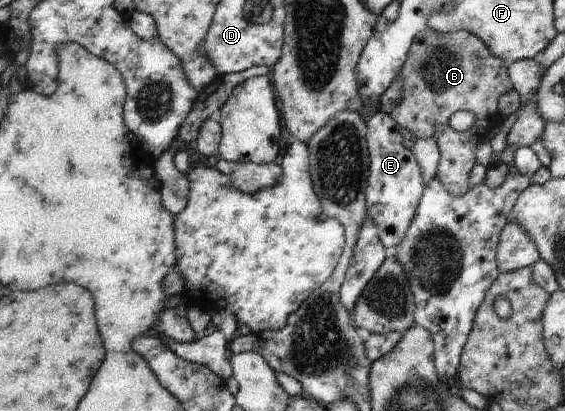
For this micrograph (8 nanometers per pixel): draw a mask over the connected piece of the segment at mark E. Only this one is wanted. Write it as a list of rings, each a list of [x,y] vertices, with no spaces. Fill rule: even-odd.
[[[379,111],[366,120],[367,146],[369,150],[369,178],[365,189],[366,214],[379,228],[381,244],[390,251],[401,244],[411,220],[415,218],[425,178],[417,164],[412,149],[403,145],[403,137],[399,133],[400,126],[390,113]]]

